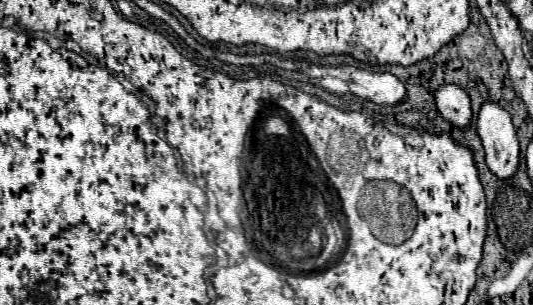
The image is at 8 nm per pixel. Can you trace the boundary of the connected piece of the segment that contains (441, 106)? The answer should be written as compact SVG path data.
M455 84L441 86L435 92L435 104L447 122L451 122L459 128L465 128L471 122L471 116L473 116L471 100L463 88L459 88Z

